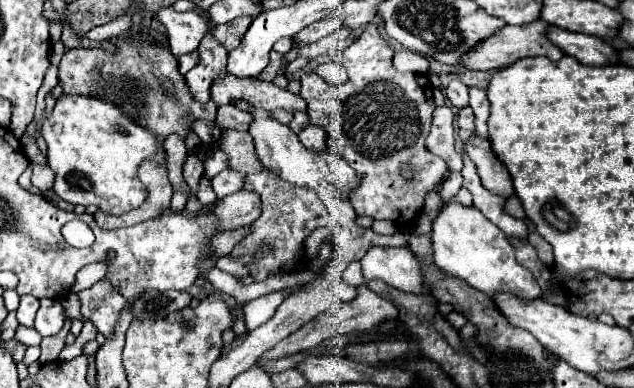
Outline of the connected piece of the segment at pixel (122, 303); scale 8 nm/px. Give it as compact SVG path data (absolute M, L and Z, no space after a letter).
M99 280L77 296L81 300L83 318L89 318L105 338L111 338L119 314L129 308L129 300L125 300L107 280Z

